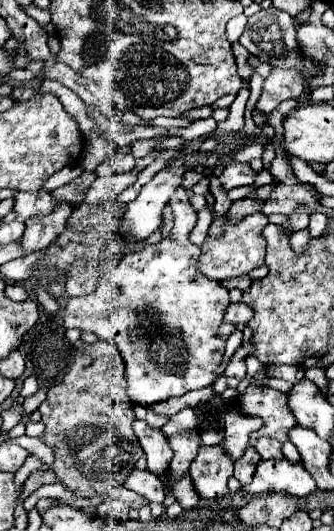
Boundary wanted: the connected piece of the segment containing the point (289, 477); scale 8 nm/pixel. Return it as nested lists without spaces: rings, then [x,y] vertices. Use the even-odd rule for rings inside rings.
[[[288,459],[260,461],[252,483],[242,487],[242,491],[248,493],[250,497],[268,495],[276,491],[290,493],[294,497],[306,497],[314,489],[316,489],[316,481],[312,479],[312,475],[308,475],[304,465],[300,461],[290,463]]]

